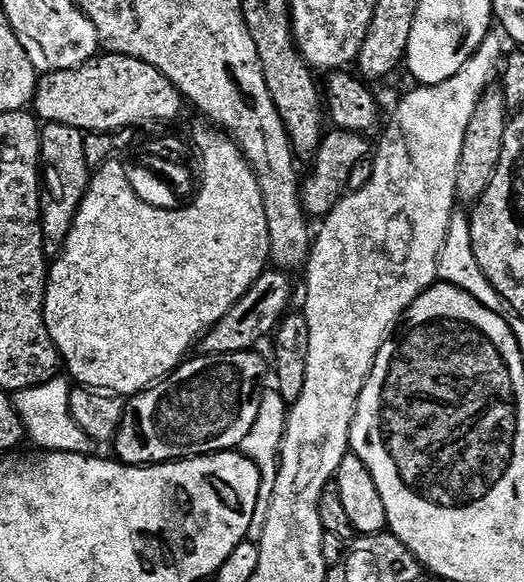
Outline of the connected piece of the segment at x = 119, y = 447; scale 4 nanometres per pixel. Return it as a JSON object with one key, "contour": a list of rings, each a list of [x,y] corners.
{"contour":[[[254,350],[197,357],[183,362],[161,382],[126,402],[124,420],[112,443],[117,461],[125,466],[160,466],[184,458],[234,452],[241,447],[244,436],[256,424],[256,412],[260,412],[262,377],[268,362]]]}

